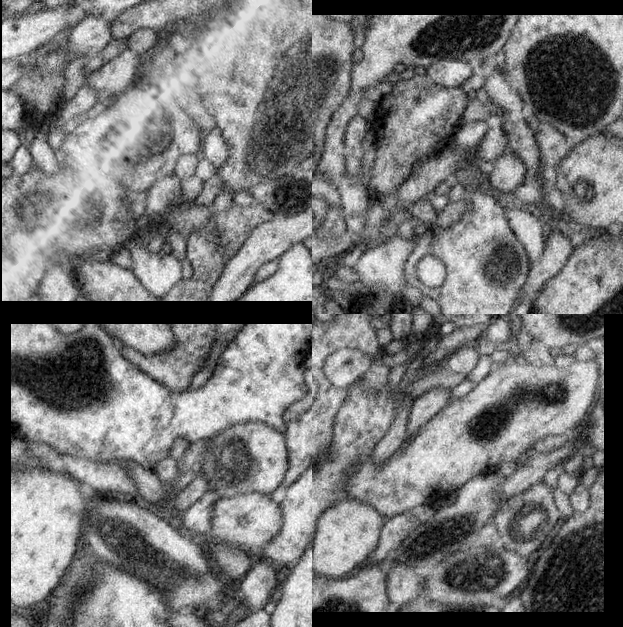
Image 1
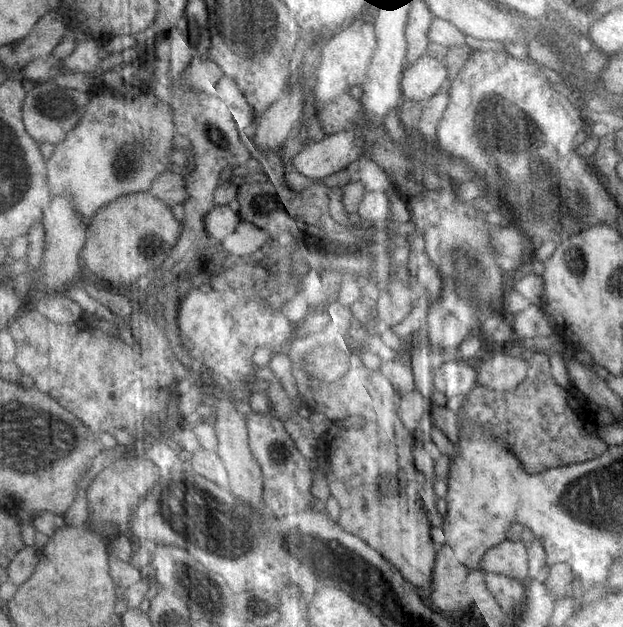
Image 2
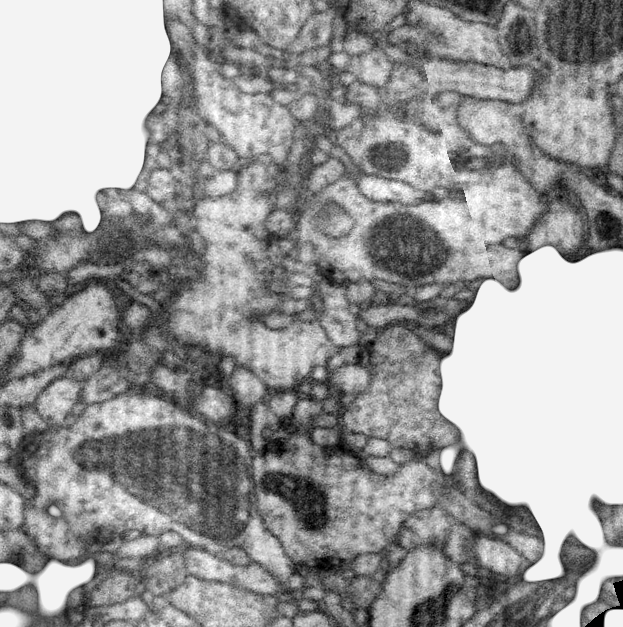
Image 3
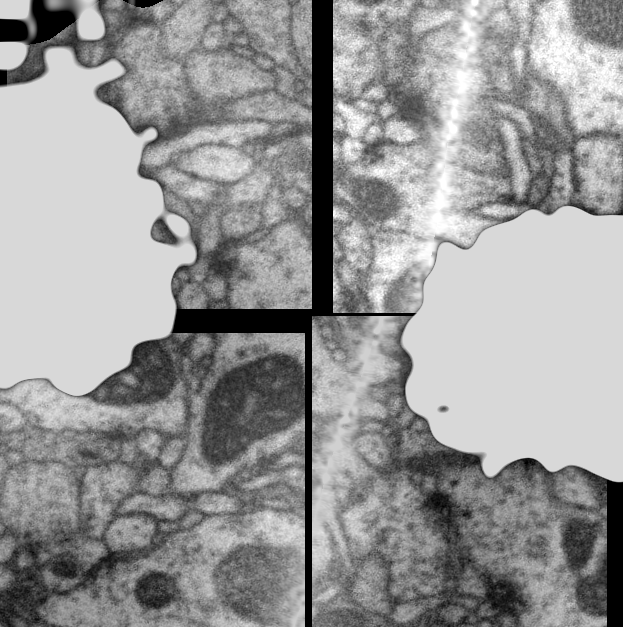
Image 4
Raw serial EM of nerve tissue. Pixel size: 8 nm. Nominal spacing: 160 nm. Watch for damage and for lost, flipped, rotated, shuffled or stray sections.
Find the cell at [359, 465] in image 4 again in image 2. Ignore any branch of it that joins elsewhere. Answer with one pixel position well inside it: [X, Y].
[597, 288]

